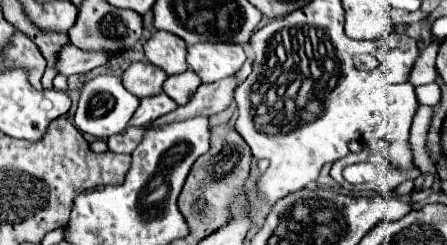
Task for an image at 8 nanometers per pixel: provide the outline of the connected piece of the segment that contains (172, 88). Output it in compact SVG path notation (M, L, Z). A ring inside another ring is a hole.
M187 70L181 74L167 76L167 80L163 82L163 92L169 98L173 98L177 104L187 104L189 98L199 88L199 84L201 84L201 78L197 78L197 74L193 74L193 70Z

